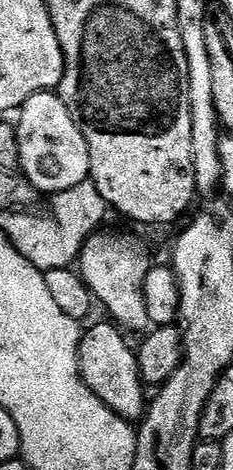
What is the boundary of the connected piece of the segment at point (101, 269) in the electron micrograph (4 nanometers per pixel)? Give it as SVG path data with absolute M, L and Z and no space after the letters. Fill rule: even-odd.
M98 231L88 238L79 256L79 272L92 296L107 309L108 316L128 332L143 333L150 328L144 285L152 268L148 247L127 233Z

